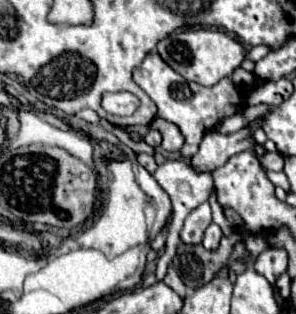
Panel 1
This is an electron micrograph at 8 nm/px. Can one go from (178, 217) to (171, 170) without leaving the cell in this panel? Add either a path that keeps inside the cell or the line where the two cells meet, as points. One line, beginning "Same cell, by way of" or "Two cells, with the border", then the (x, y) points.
Same cell, by way of (179, 208)

